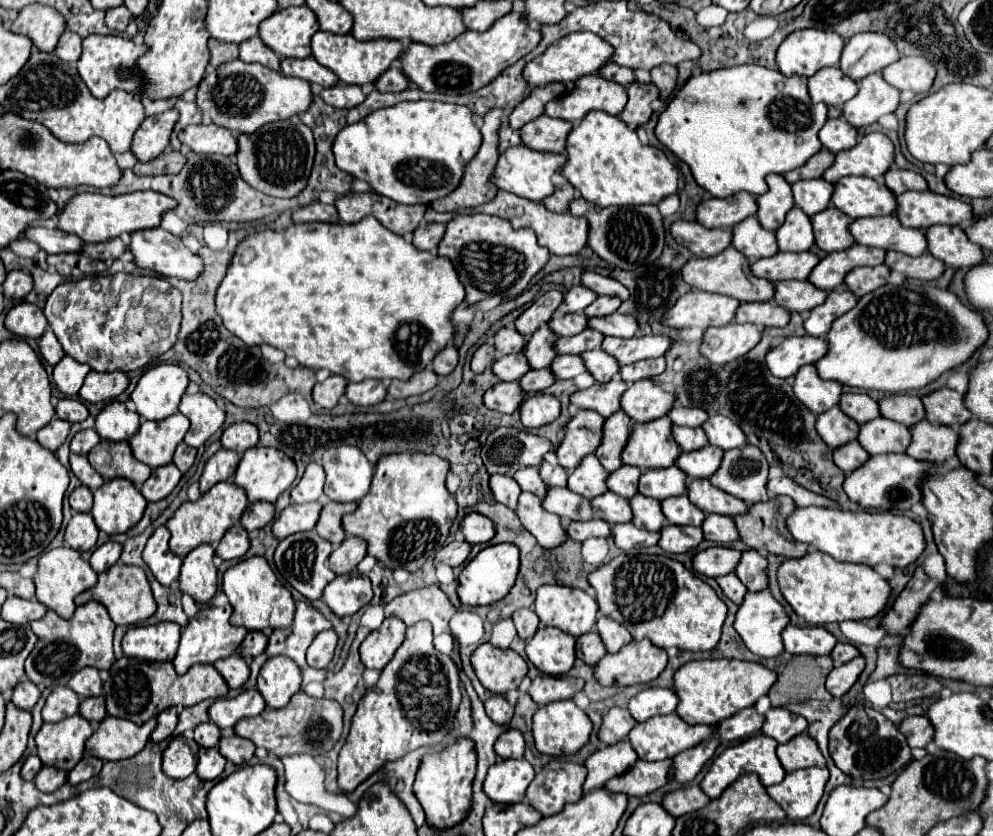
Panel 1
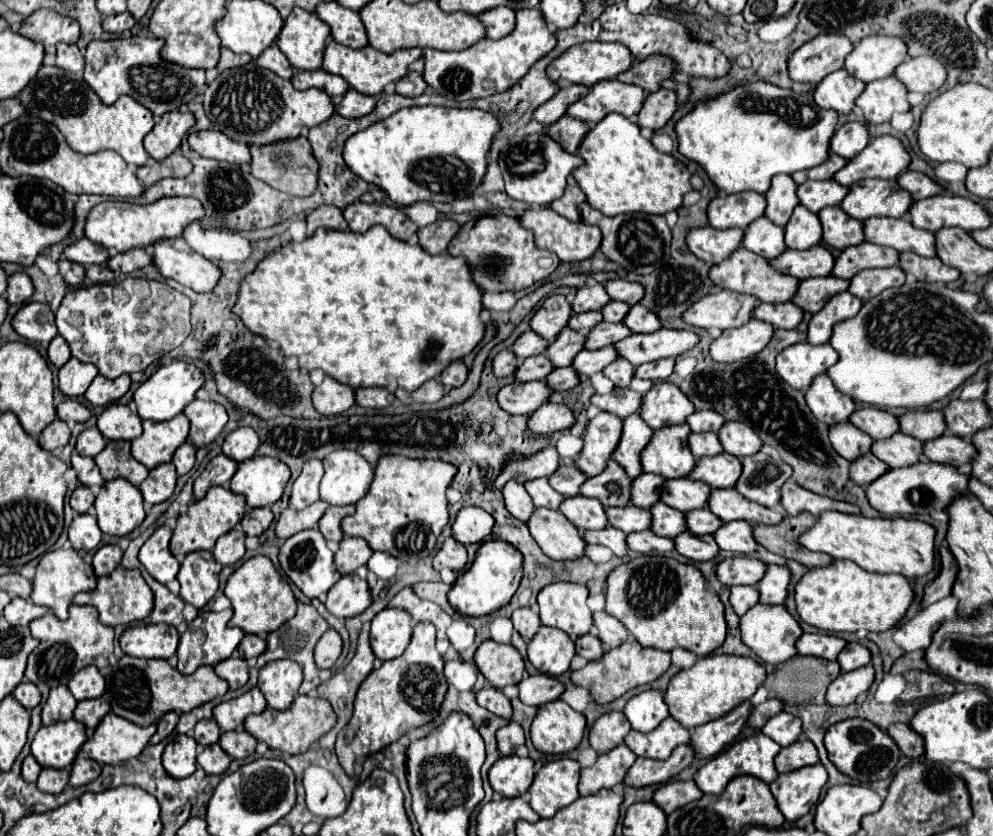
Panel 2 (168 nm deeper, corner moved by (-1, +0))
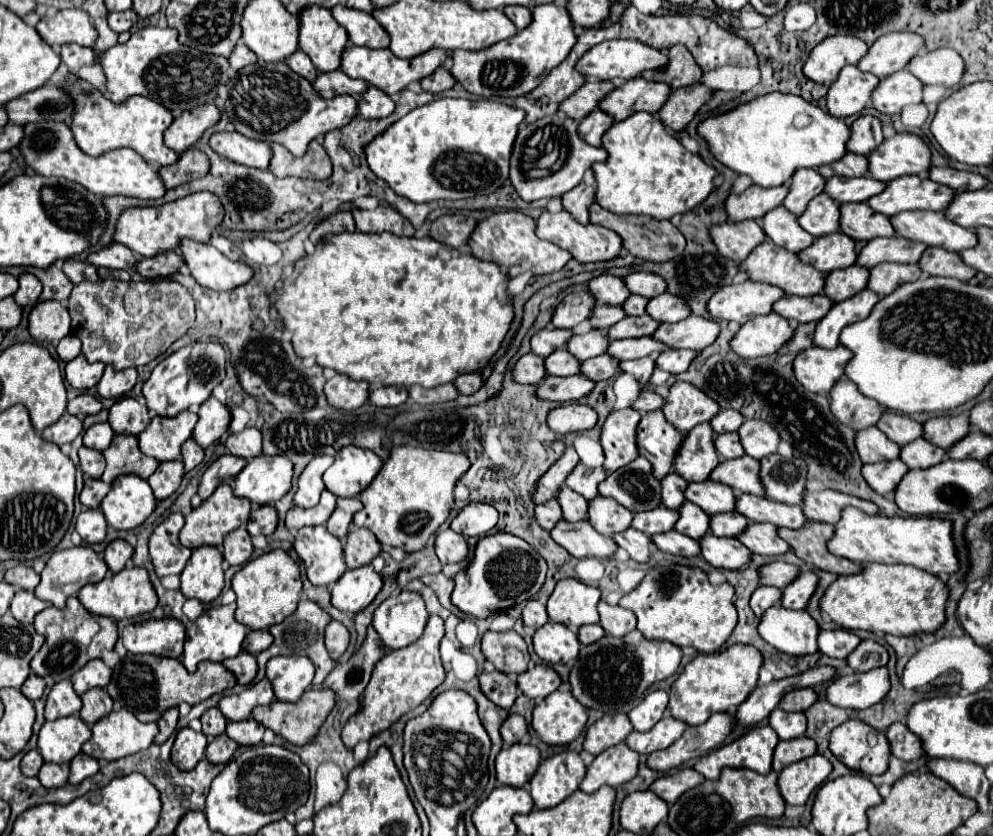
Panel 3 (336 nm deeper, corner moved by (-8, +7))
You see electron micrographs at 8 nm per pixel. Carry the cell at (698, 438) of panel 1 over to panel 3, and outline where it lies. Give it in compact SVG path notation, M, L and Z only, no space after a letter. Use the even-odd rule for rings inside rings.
M717 434L715 436L715 448L719 450L719 454L729 460L729 458L741 458L745 454L739 434Z

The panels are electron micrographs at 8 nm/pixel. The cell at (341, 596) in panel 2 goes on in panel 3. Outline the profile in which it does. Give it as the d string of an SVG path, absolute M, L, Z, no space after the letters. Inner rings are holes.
M371 564L347 570L331 590L331 604L343 612L357 614L373 602L381 586L383 580Z

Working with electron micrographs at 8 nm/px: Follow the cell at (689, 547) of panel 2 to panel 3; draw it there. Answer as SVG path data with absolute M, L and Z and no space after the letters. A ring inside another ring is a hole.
M707 534L699 540L701 556L715 568L721 570L741 570L751 562L751 550L743 546L737 538L719 538Z

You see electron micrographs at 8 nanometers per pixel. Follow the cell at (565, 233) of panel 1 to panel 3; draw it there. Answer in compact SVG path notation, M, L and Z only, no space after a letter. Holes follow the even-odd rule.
M543 212L541 218L537 220L537 234L543 240L549 240L565 250L569 250L573 254L575 260L579 260L581 264L587 262L607 262L619 256L621 248L623 248L623 240L617 232L603 228L603 226L595 226L595 224L579 224L569 212L559 212L559 214L551 214L551 212Z

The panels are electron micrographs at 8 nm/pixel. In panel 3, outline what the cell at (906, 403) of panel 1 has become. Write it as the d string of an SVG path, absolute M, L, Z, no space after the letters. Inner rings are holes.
M959 414L959 416L941 416L941 418L931 418L923 424L925 428L925 440L933 442L935 446L949 450L953 444L963 440L963 436L969 434L969 414Z

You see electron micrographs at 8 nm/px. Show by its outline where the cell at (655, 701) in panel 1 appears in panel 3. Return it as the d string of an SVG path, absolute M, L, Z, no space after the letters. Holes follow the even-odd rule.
M663 690L651 692L639 706L635 706L629 712L629 720L633 724L633 730L637 730L637 732L651 730L661 720L661 716L665 714L667 702L669 702L667 692L663 692Z

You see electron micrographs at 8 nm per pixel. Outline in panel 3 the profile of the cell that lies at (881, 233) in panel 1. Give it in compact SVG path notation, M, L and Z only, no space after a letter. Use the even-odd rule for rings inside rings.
M903 212L891 216L891 222L899 236L925 242L927 246L941 246L951 252L977 246L975 230L955 224L943 212Z

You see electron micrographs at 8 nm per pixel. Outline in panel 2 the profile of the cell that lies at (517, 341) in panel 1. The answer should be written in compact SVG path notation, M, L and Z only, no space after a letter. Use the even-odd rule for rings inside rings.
M524 331L516 341L514 341L514 345L512 345L512 353L522 361L522 359L526 359L526 357L532 357L532 355L538 355L538 353L542 353L546 349L546 341L540 337L540 335L536 335L534 331Z

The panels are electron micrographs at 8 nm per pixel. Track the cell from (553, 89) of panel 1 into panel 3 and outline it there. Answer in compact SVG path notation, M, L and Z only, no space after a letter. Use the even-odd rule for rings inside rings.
M589 80L573 96L569 96L567 100L563 100L561 106L559 106L559 110L563 110L565 114L569 114L569 118L575 118L577 122L581 122L613 90L615 90L613 82L591 82Z

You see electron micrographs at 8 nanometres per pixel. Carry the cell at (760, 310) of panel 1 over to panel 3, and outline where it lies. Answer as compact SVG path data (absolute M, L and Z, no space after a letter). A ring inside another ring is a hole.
M825 294L817 296L783 296L779 302L775 302L773 312L779 316L791 320L791 322L819 322L829 310L833 302Z

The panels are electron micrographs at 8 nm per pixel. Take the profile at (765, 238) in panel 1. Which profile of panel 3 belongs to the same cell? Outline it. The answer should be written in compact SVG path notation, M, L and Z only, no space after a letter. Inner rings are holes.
M777 206L775 210L767 212L761 220L763 230L767 230L767 236L781 248L787 248L789 252L801 252L807 246L815 242L815 236L805 232L793 212L789 212L785 206Z

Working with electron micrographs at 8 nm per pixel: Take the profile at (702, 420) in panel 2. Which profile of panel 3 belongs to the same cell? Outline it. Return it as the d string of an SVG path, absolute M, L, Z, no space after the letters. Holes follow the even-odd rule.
M721 410L711 420L711 426L717 434L723 434L723 432L737 432L743 422L745 422L745 418L737 410Z

